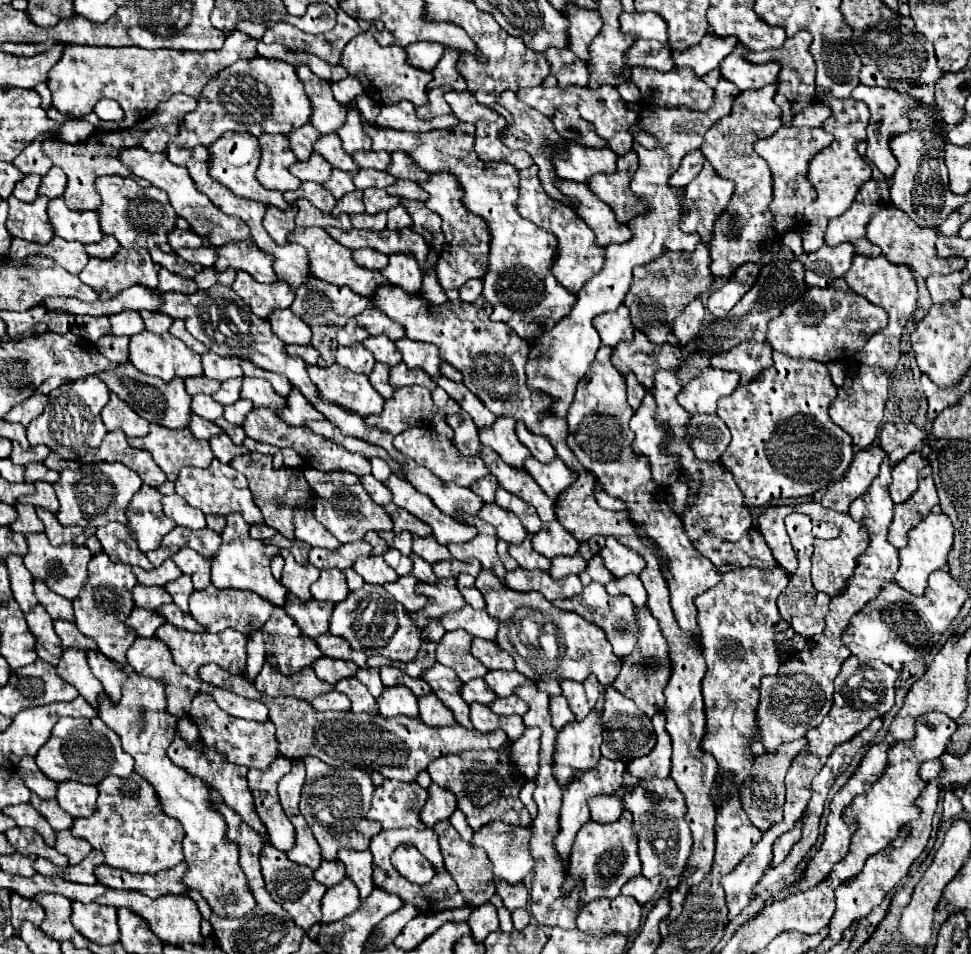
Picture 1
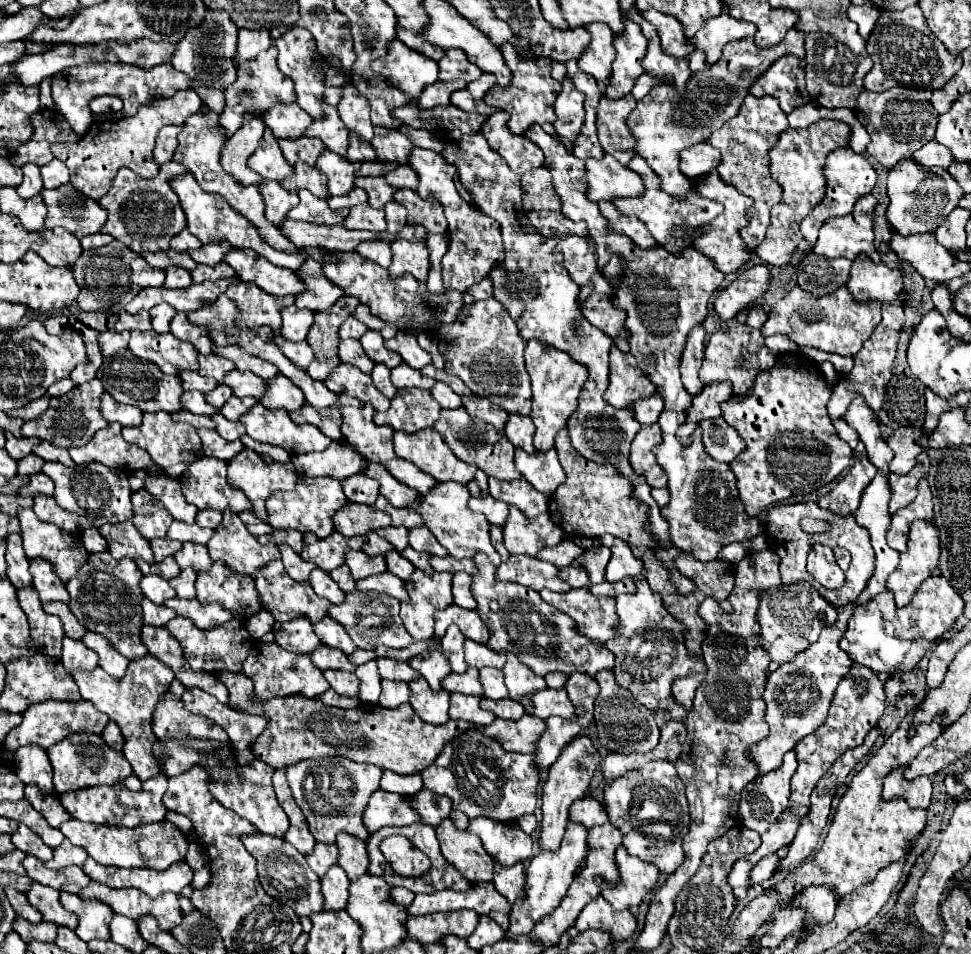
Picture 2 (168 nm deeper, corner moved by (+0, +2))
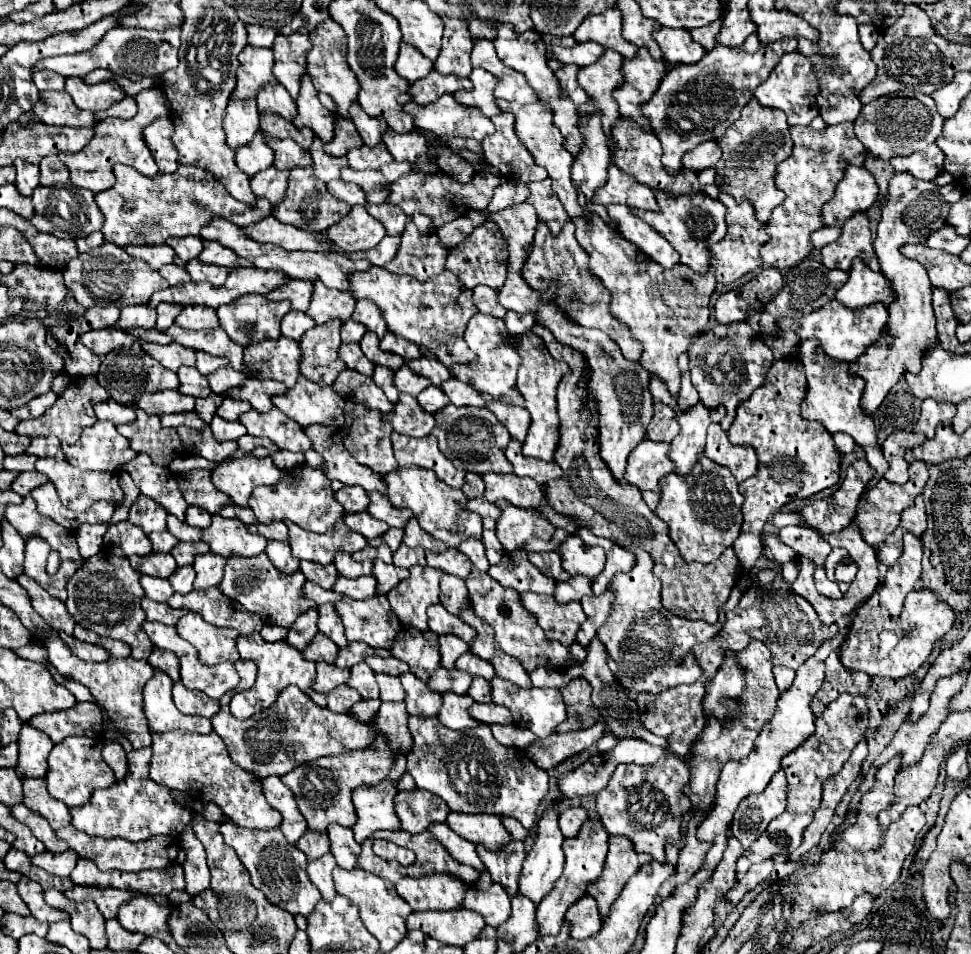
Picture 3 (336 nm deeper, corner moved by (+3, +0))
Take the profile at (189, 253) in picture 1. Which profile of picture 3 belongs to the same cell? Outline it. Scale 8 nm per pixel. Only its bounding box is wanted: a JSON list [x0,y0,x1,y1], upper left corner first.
[198,241,254,269]

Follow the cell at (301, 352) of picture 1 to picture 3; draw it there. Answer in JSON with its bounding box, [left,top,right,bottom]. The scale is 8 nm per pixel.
[244,337,300,387]

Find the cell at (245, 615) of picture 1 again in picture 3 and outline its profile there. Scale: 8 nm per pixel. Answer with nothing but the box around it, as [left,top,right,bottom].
[194,551,224,589]

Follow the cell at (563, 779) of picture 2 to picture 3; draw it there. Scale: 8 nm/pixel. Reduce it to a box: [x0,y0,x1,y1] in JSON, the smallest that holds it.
[518,805,564,905]

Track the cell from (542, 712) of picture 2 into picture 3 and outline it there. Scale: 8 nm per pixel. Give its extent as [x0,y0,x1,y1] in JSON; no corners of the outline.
[490,675,566,739]

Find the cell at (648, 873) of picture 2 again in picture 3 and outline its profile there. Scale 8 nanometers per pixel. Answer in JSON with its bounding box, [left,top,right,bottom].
[588,835,650,915]

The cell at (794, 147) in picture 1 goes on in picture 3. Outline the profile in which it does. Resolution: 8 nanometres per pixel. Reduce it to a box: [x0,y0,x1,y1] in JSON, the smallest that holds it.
[760,123,868,271]

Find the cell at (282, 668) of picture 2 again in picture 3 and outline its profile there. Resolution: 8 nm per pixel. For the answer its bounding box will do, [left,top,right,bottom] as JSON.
[230,633,316,719]

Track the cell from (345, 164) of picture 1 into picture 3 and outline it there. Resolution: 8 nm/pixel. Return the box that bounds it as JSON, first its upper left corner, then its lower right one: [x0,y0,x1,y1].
[292,73,334,143]

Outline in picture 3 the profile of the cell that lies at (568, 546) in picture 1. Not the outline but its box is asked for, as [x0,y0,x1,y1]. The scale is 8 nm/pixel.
[528,551,570,581]

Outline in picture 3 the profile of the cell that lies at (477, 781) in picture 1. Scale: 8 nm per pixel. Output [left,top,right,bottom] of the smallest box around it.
[408,717,548,831]

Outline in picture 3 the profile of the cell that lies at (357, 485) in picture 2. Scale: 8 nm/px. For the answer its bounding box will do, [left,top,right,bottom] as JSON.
[334,485,368,513]

